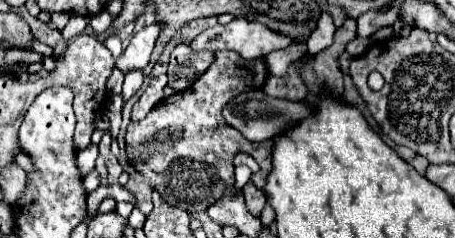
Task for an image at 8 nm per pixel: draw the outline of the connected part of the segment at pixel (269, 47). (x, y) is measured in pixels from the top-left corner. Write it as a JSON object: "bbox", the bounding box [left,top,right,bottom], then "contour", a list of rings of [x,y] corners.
{"bbox":[191,19,293,59],"contour":[[[233,19],[229,25],[215,25],[203,31],[191,47],[195,51],[211,49],[231,49],[237,51],[243,59],[259,59],[275,49],[285,49],[291,45],[293,39],[263,27],[261,23],[247,21],[247,19]]]}

